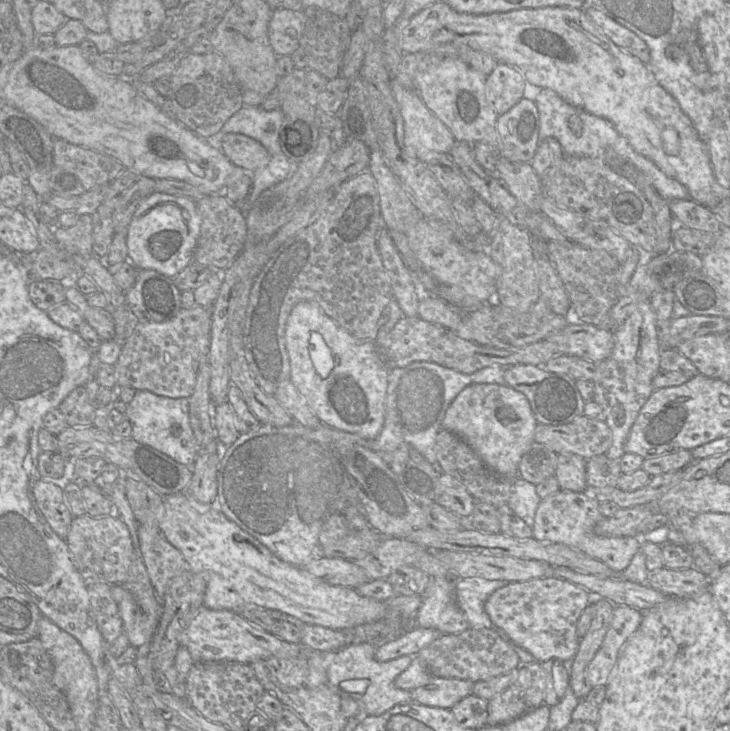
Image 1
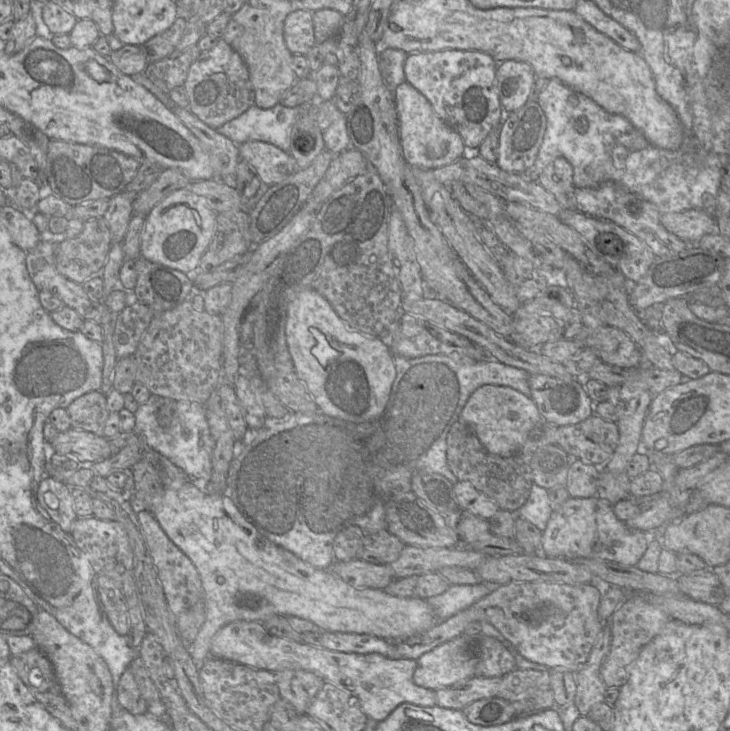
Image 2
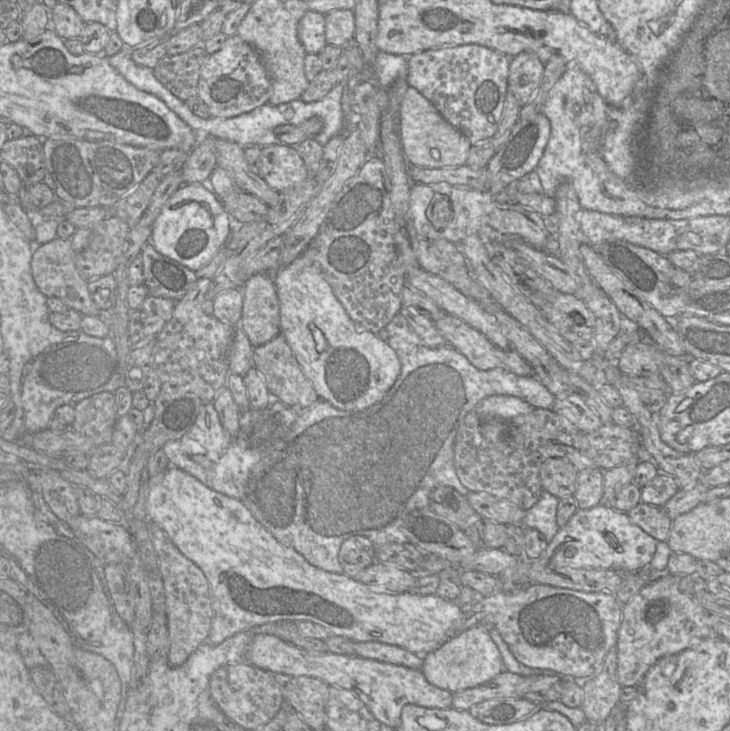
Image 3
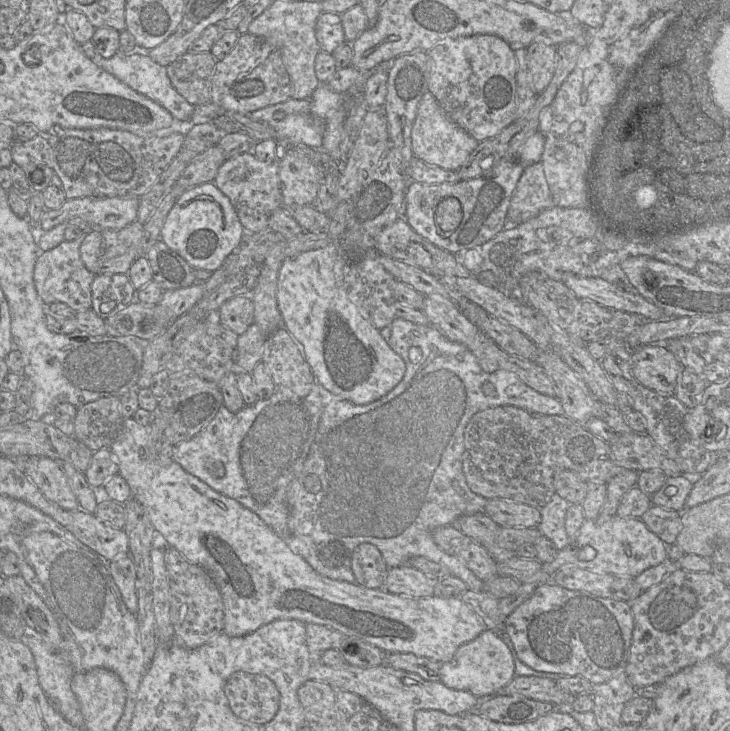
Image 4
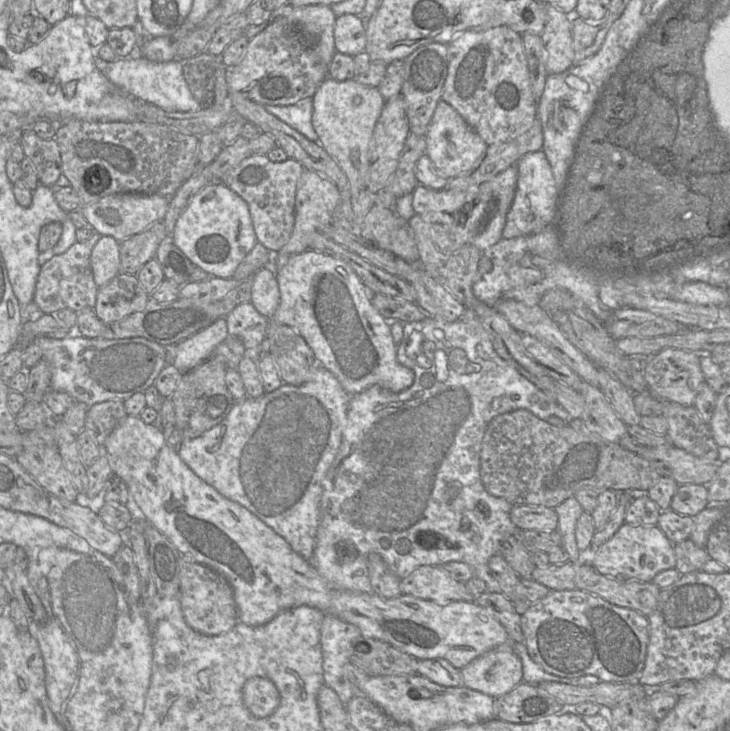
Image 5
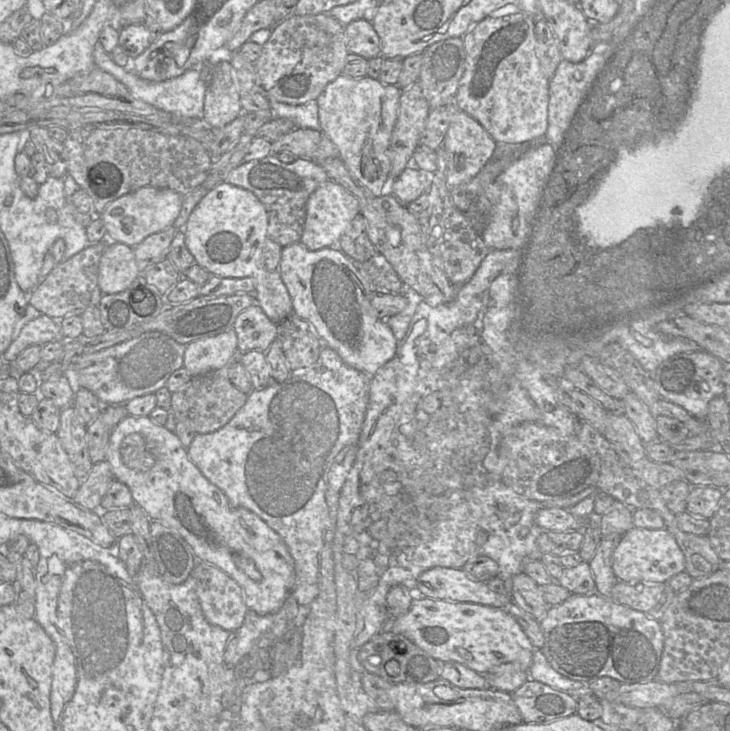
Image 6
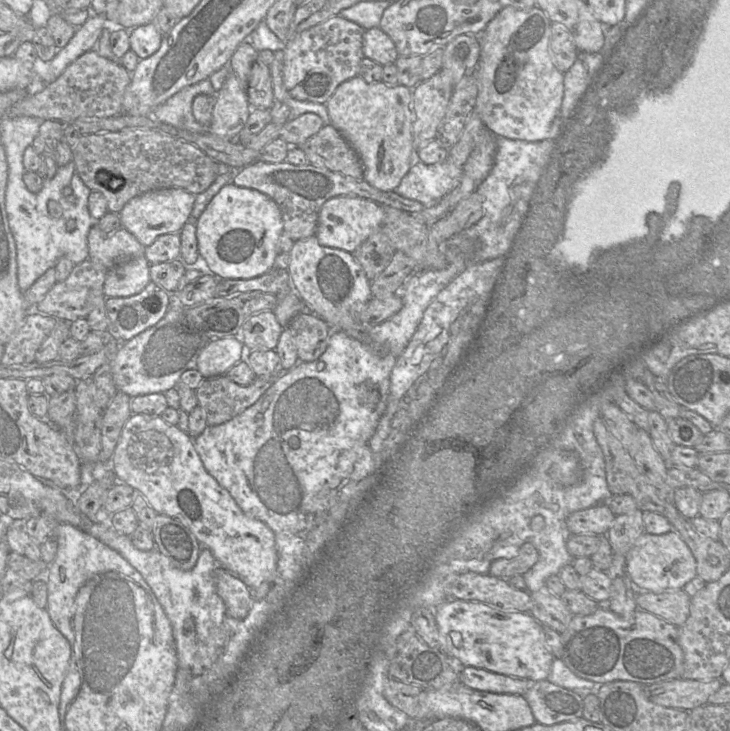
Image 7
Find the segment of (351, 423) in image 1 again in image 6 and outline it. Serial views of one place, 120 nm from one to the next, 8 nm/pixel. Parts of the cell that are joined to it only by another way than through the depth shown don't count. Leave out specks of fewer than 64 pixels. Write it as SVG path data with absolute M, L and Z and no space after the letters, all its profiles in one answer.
M300 241L286 246L282 249L278 272L291 297L293 314L307 321L321 342L334 349L347 365L373 376L393 358L398 341L387 323L375 315L371 306L372 287L355 262L339 248L312 251Z

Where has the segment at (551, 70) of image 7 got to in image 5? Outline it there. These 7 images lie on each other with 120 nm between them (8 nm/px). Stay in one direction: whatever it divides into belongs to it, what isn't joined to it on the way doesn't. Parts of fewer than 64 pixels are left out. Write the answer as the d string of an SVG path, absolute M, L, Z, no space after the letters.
M508 26L465 31L447 44L449 67L442 100L451 105L487 145L512 140L527 132L537 120L538 101L531 86L522 35Z

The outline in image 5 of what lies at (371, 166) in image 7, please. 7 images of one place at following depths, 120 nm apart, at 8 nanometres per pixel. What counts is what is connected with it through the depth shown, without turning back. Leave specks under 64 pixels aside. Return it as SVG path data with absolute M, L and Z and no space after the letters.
M330 77L320 84L312 100L312 125L320 145L339 165L349 181L354 225L360 227L377 199L377 193L368 189L369 152L375 125L387 101L376 87L363 85L354 79L337 81Z

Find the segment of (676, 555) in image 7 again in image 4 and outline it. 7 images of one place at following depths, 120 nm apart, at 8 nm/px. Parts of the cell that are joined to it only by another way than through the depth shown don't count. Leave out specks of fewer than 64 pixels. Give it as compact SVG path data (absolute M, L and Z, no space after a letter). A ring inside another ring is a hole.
M614 516L604 524L586 519L576 539L562 550L549 563L542 563L542 571L552 576L563 566L576 566L598 574L612 574L620 577L635 578L645 570L665 562L668 559L667 544L651 532L641 519ZM586 546L592 547L596 556L592 560L583 560L581 555Z

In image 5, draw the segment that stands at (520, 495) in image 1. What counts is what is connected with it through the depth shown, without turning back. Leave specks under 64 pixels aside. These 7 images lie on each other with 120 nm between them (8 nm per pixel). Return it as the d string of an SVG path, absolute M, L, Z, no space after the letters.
M570 497L554 508L558 516L558 526L556 531L561 535L562 548L568 553L570 561L581 563L582 552L576 545L575 528L576 522L583 513L583 508L579 502Z

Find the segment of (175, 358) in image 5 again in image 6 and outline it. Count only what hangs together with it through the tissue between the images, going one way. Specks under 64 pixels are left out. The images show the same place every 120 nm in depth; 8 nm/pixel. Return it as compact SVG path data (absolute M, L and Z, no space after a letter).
M234 329L186 345L183 367L192 377L225 366L238 351Z

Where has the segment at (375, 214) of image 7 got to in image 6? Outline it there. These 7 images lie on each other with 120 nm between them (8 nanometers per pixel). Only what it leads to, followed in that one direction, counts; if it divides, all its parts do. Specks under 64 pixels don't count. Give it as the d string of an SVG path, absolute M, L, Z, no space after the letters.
M327 180L311 194L307 201L306 218L300 243L312 251L335 247L352 220L360 213L358 199L341 185Z

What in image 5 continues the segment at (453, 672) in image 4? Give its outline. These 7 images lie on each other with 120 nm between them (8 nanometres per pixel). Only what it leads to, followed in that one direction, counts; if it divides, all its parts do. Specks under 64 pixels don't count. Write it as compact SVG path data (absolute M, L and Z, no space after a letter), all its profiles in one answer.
M511 643L474 659L460 670L462 685L491 697L501 697L523 682L523 666Z

